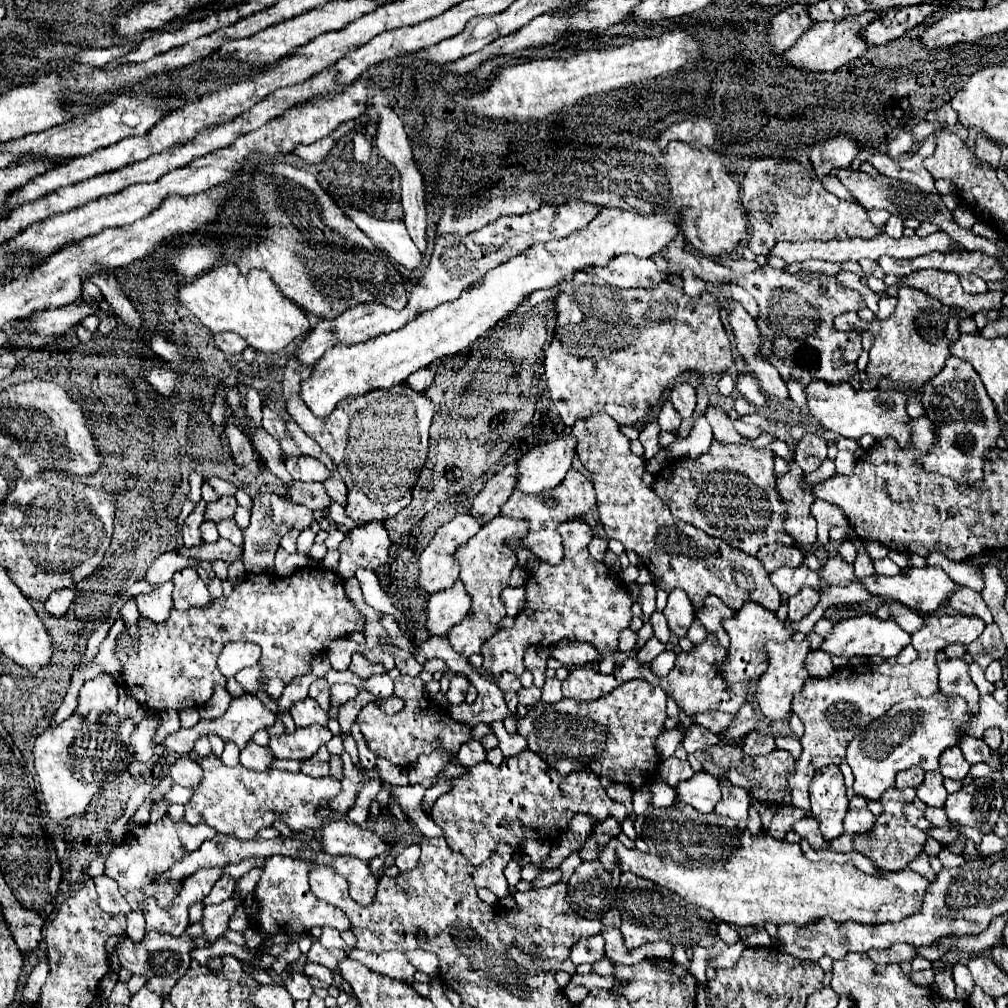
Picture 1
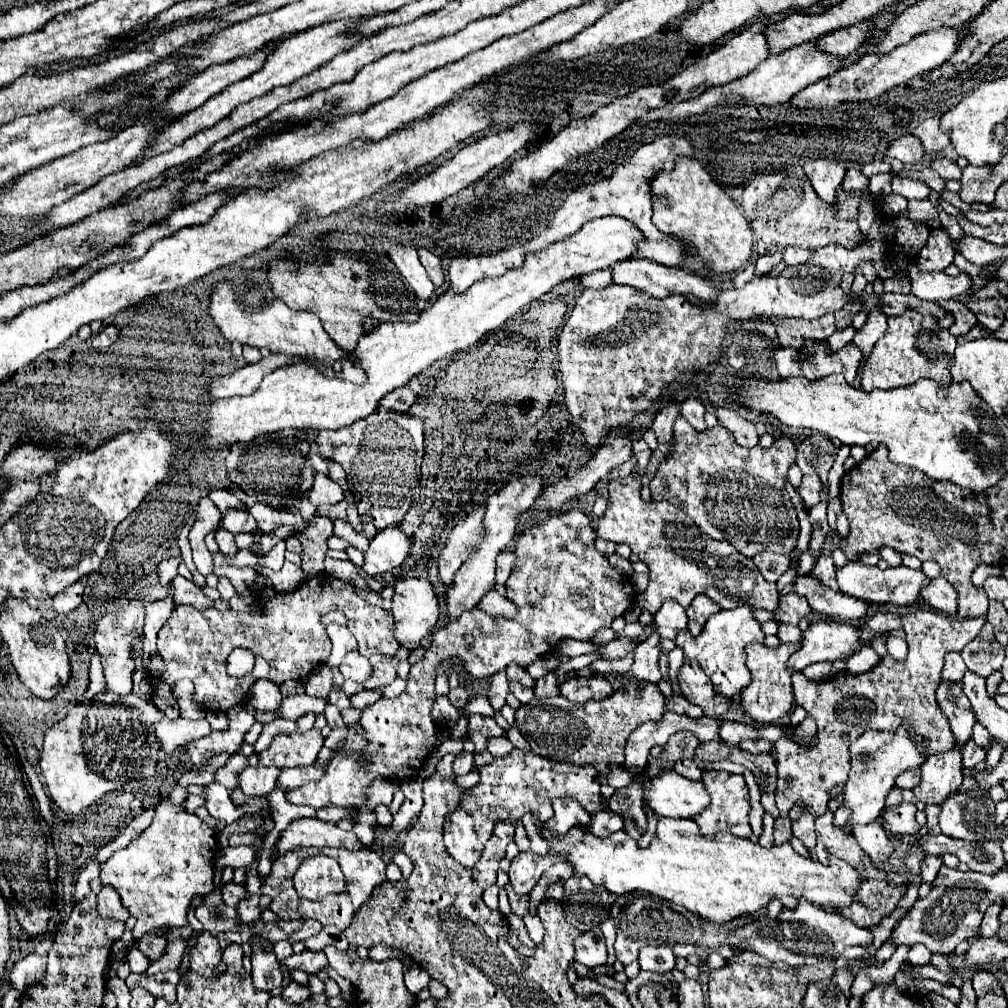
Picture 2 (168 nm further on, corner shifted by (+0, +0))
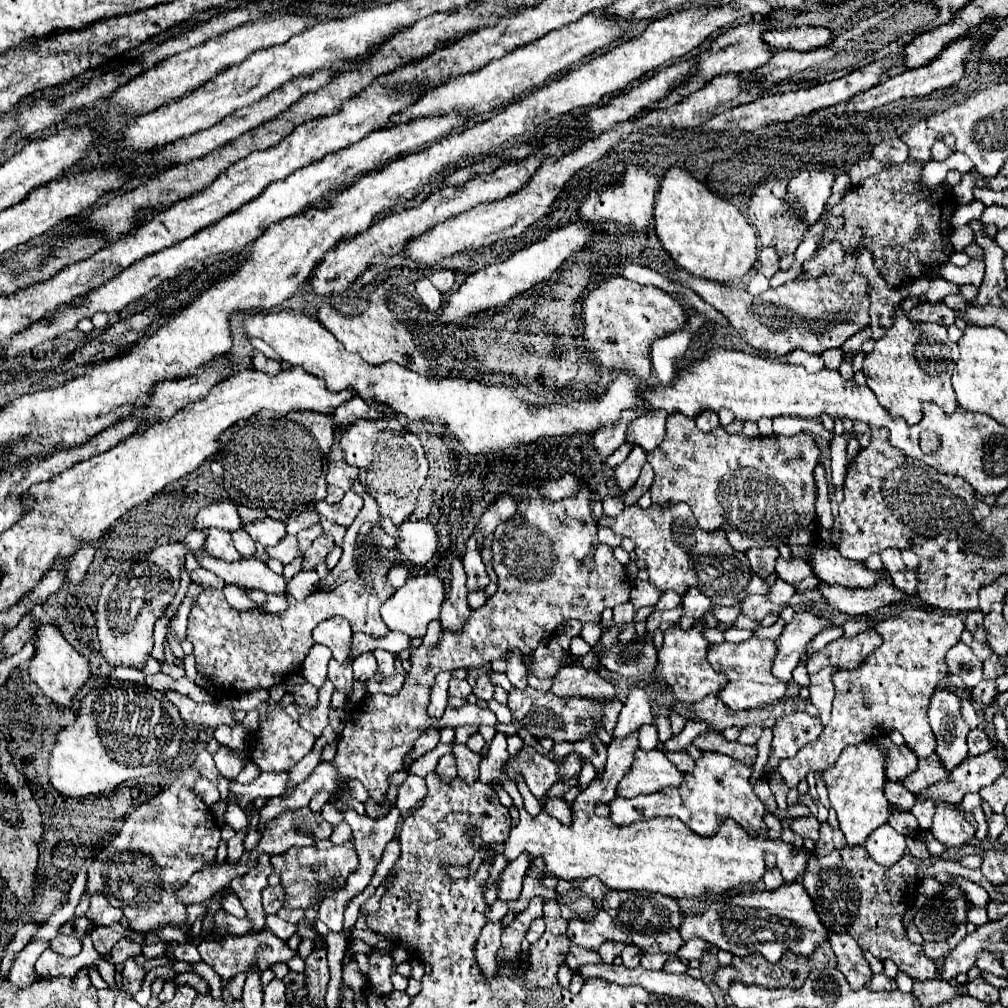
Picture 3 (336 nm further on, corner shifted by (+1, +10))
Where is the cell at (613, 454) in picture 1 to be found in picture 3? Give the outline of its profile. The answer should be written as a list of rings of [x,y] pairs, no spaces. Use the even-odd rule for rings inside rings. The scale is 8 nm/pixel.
[[[638,504],[626,506],[620,516],[604,516],[598,520],[598,526],[614,530],[622,538],[630,538],[636,544],[636,556],[646,562],[650,584],[660,592],[674,590],[678,596],[684,596],[688,588],[698,588],[712,604],[736,606],[750,594],[766,594],[770,584],[760,578],[744,552],[730,548],[726,532],[706,532],[698,528],[698,522],[688,504],[672,506],[650,506],[642,510]]]

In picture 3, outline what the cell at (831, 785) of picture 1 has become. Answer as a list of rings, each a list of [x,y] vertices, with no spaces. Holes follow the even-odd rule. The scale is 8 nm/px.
[[[822,822],[820,840],[816,842],[814,858],[808,860],[802,884],[814,900],[820,920],[832,932],[852,934],[860,948],[870,950],[878,960],[892,958],[896,966],[914,980],[926,982],[938,978],[938,970],[934,962],[924,956],[922,946],[912,946],[908,942],[906,926],[902,922],[918,888],[918,870],[912,856],[906,854],[898,864],[882,868],[876,860],[870,860],[862,846],[850,848],[840,830]]]

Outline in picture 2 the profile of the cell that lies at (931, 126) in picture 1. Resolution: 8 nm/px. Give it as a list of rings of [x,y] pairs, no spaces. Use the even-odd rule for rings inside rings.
[[[907,134],[907,136],[897,138],[889,146],[887,152],[885,152],[885,156],[901,160],[903,164],[917,164],[923,158],[923,146],[921,146],[921,142],[915,136]]]

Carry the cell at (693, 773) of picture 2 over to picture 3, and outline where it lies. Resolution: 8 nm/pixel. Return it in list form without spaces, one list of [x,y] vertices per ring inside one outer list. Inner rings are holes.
[[[668,752],[666,756],[678,766],[678,770],[682,770],[682,772],[692,772],[694,770],[694,760],[688,752]]]

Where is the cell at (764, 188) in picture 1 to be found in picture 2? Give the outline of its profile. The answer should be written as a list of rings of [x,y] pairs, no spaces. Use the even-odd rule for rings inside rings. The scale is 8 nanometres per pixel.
[[[791,166],[779,174],[759,174],[757,182],[749,182],[745,186],[741,205],[734,201],[733,204],[741,210],[749,224],[749,230],[753,232],[753,250],[756,251],[757,246],[757,254],[783,252],[787,246],[817,250],[827,244],[839,244],[843,248],[855,248],[861,240],[857,222],[835,220],[835,210],[817,198],[801,166]]]

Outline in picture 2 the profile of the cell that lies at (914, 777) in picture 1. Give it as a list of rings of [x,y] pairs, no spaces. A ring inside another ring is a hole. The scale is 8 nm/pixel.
[[[913,768],[913,770],[907,770],[907,772],[903,772],[903,774],[899,774],[899,778],[895,780],[895,786],[897,788],[915,788],[917,784],[921,782],[921,772],[919,772],[919,768]]]

